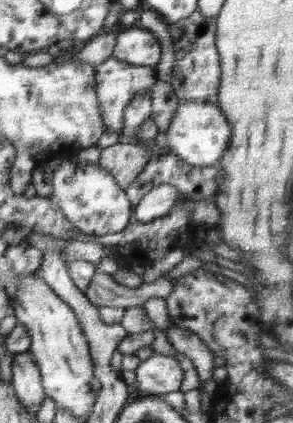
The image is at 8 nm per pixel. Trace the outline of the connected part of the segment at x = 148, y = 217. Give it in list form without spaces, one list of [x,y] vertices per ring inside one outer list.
[[[158,184],[142,196],[133,208],[133,219],[145,223],[165,216],[179,199],[179,190],[173,184]]]

